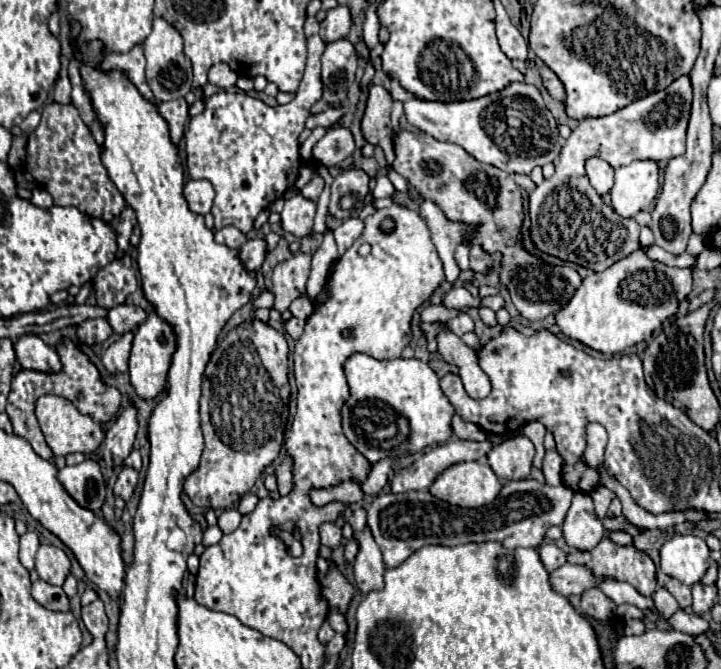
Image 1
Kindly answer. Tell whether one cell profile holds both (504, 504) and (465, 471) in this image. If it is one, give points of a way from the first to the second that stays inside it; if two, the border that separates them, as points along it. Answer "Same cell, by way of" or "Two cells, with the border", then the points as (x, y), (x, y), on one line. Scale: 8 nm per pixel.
Two cells, with the border (428, 490), (431, 495), (441, 499), (441, 501), (445, 501), (445, 503), (474, 509), (492, 503), (501, 492), (503, 482)

